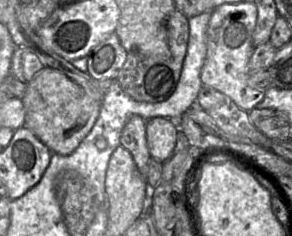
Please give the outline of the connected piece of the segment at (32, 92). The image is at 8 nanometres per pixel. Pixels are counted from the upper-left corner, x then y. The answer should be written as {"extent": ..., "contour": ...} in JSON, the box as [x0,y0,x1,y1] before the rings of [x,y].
{"extent":[22,67,102,155],"contour":[[[44,67],[27,84],[22,98],[25,125],[52,153],[70,155],[92,130],[102,102],[89,96],[62,72]]]}

